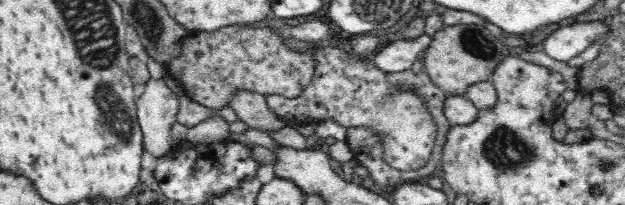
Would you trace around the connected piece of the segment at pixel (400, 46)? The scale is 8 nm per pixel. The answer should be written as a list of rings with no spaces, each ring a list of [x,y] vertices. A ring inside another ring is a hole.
[[[423,34],[419,38],[397,40],[373,55],[373,63],[387,72],[401,72],[411,69],[419,54],[429,47],[433,38]]]

